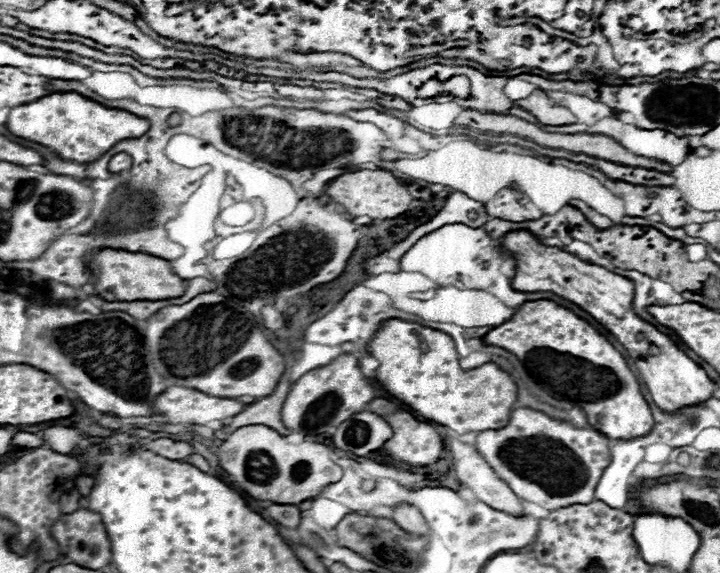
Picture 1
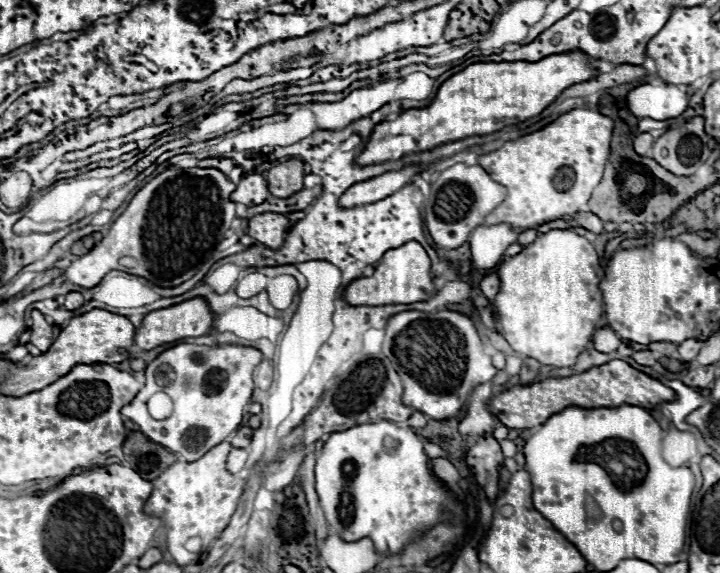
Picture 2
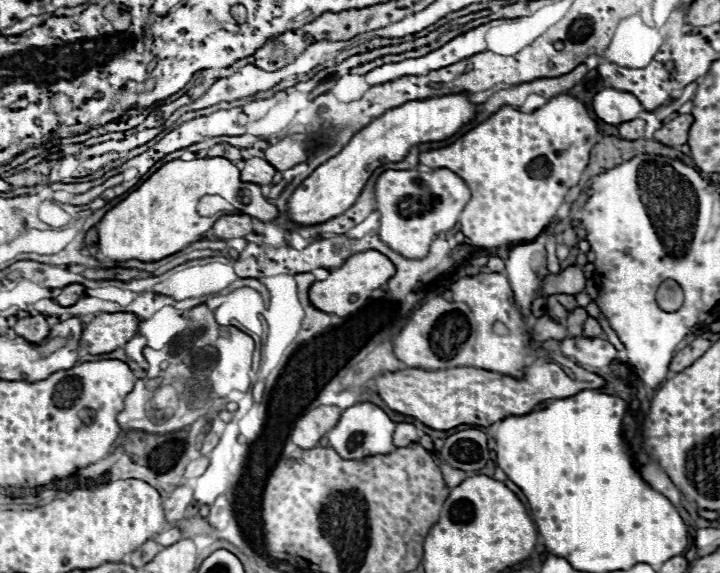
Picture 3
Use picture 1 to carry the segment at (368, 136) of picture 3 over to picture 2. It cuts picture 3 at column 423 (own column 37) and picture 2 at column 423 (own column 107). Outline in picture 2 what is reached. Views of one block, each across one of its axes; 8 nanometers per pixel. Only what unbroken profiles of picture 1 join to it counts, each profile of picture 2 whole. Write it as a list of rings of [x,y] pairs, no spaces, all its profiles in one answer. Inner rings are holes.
[[[566,52],[566,54],[554,54],[538,62],[480,62],[464,68],[462,72],[450,76],[436,92],[434,100],[426,108],[410,108],[404,110],[396,120],[384,120],[374,126],[370,140],[366,142],[360,156],[356,156],[358,166],[370,166],[370,164],[382,164],[388,160],[400,160],[402,156],[414,154],[414,152],[426,152],[446,142],[456,142],[468,136],[480,136],[480,134],[492,134],[496,130],[502,130],[504,126],[512,126],[518,122],[524,122],[532,116],[538,116],[544,108],[548,108],[556,96],[572,86],[580,84],[584,80],[590,80],[594,76],[594,68],[590,66],[590,58],[582,52]]]

